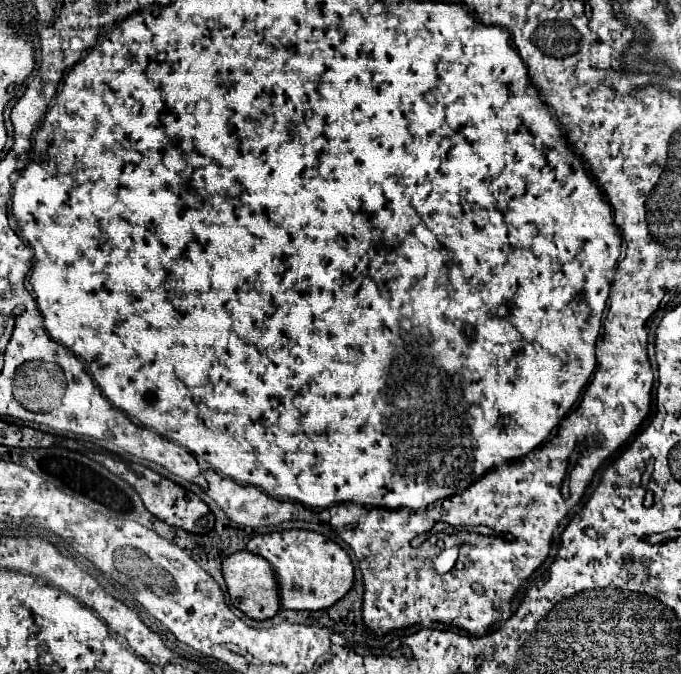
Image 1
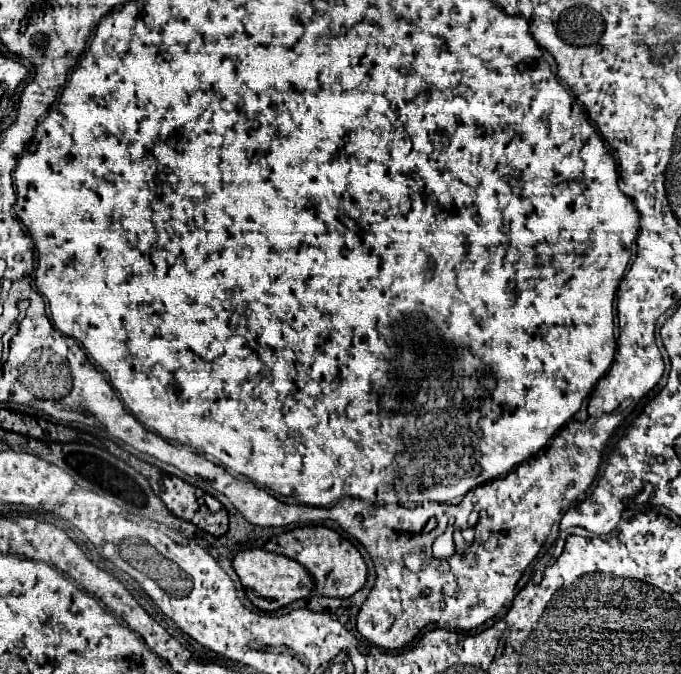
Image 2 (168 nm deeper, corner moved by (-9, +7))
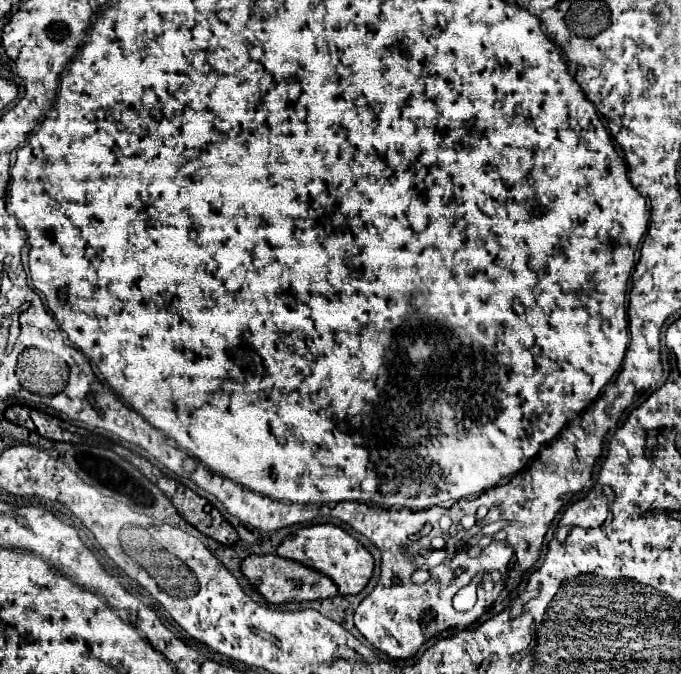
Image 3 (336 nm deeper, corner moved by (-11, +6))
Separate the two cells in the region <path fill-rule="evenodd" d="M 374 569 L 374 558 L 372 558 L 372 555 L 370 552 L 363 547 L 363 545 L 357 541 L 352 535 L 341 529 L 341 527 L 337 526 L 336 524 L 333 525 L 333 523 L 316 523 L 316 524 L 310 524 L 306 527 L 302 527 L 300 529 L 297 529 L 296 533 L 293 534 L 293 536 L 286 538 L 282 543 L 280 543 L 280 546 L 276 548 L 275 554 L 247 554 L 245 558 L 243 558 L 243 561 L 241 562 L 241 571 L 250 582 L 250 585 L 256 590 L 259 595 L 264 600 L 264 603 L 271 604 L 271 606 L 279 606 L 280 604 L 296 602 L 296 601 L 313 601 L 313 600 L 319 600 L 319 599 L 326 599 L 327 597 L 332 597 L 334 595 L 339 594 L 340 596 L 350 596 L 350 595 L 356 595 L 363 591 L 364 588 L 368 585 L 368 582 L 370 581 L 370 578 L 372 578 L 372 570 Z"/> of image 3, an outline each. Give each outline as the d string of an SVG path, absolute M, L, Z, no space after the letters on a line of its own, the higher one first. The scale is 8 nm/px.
M312 523L297 529L293 536L280 543L275 554L324 573L334 581L340 596L356 595L363 591L374 569L374 558L370 552L352 535L333 523Z
M247 554L241 562L241 571L264 603L275 607L290 601L313 601L338 594L338 587L330 577L278 554Z

